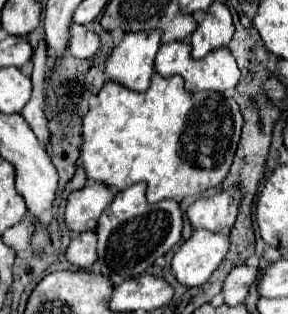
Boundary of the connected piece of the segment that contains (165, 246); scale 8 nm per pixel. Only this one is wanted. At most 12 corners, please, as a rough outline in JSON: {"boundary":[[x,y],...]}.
{"boundary":[[118,191],[98,219],[98,261],[138,277],[180,241],[178,201]]}

